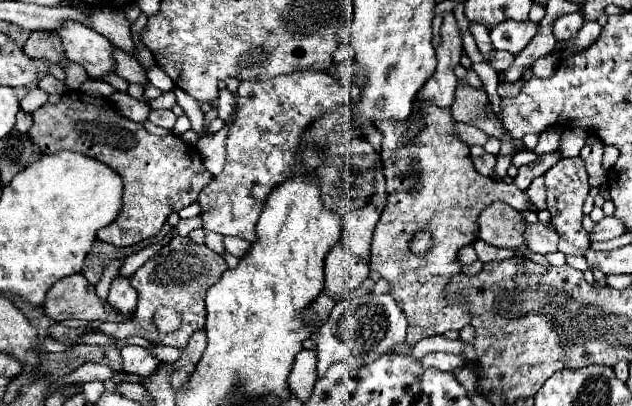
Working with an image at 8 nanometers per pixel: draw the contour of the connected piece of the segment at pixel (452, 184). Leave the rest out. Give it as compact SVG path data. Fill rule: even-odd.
M425 104L421 108L423 130L413 138L405 138L407 122L379 120L377 130L383 134L381 160L387 180L387 206L375 228L373 250L369 266L391 282L391 296L399 300L409 320L405 344L417 344L427 336L445 334L447 330L461 330L471 322L471 312L465 304L449 302L445 298L447 282L461 272L457 252L479 238L479 214L483 208L505 202L519 212L535 212L527 192L481 176L469 156L469 146L455 134L455 120L449 108ZM429 228L433 234L433 248L425 256L409 252L409 238L419 230Z

